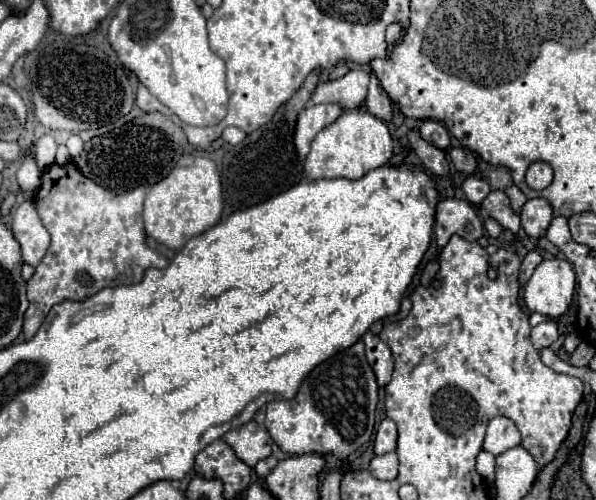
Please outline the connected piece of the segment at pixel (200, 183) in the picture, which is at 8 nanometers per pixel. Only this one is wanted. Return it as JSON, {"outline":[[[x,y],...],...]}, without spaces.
{"outline":[[[184,155],[170,171],[170,175],[150,189],[144,201],[142,217],[146,233],[152,239],[166,245],[168,249],[180,251],[186,245],[188,237],[194,237],[196,233],[202,233],[204,229],[216,225],[222,217],[222,209],[222,185],[216,163],[212,159]]]}

